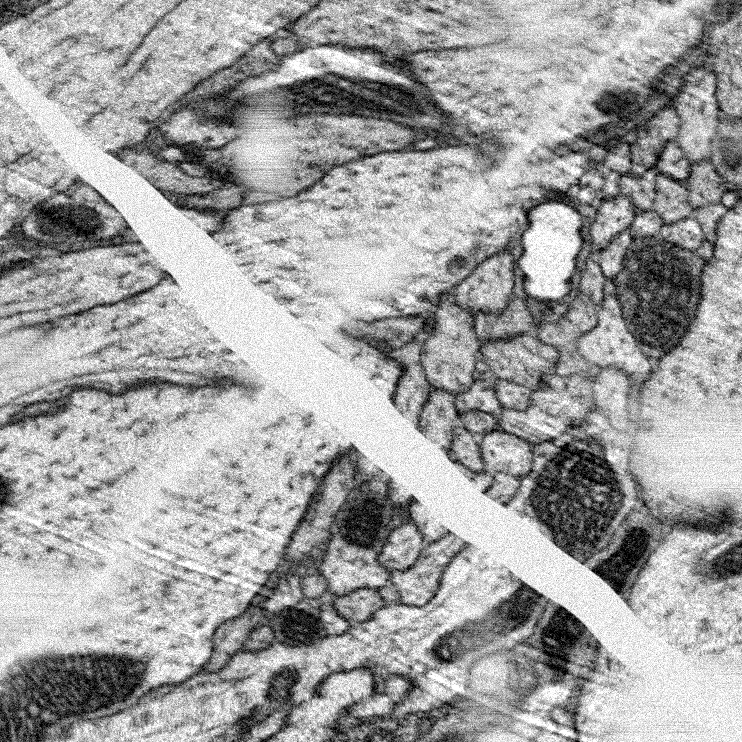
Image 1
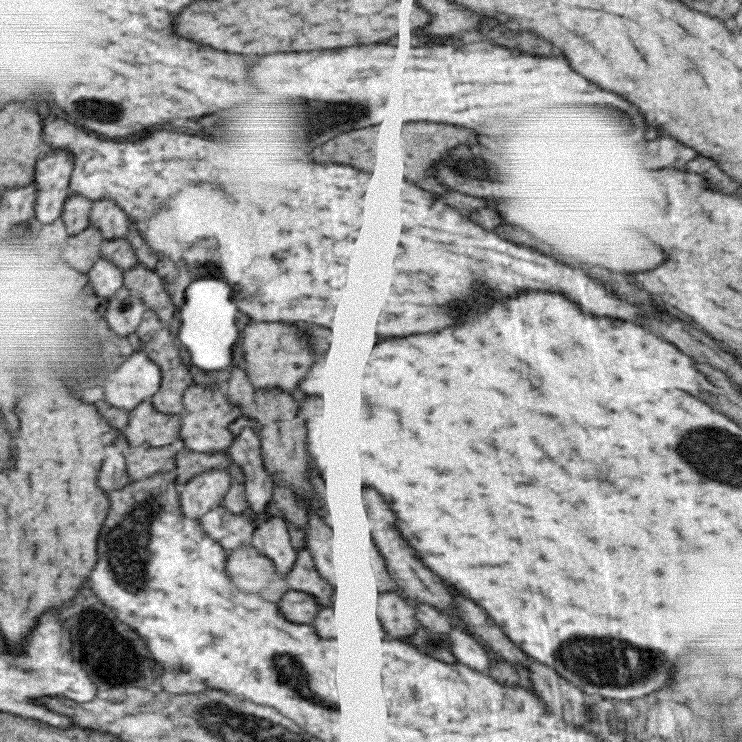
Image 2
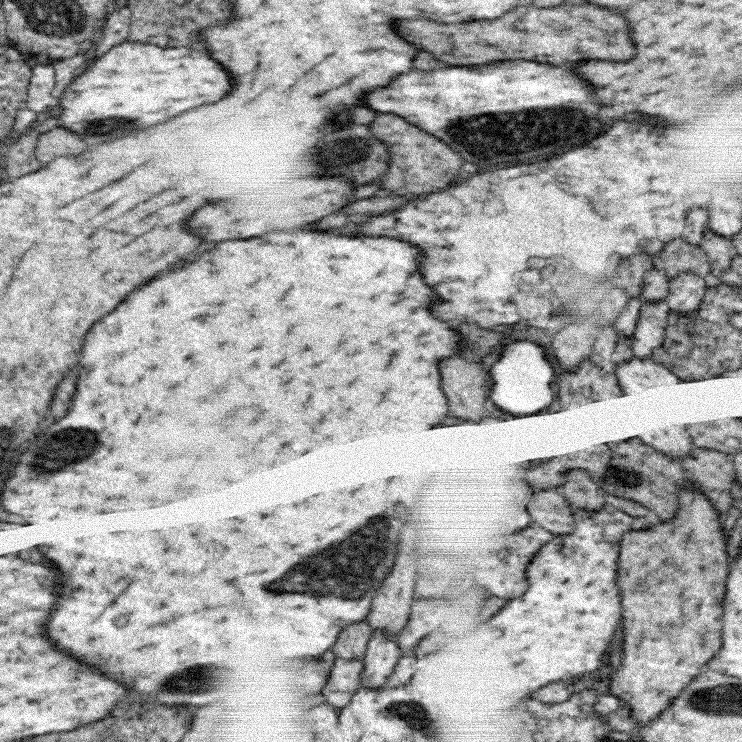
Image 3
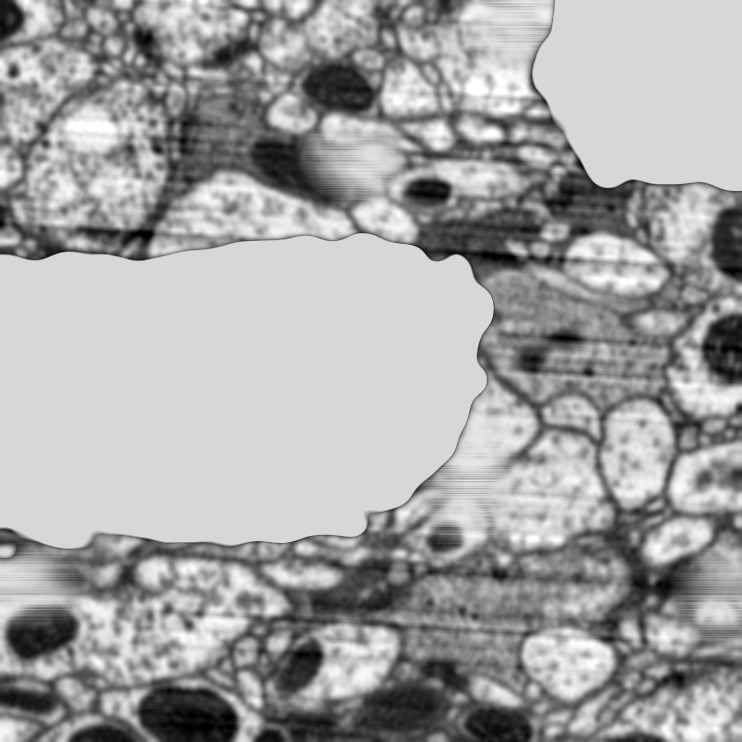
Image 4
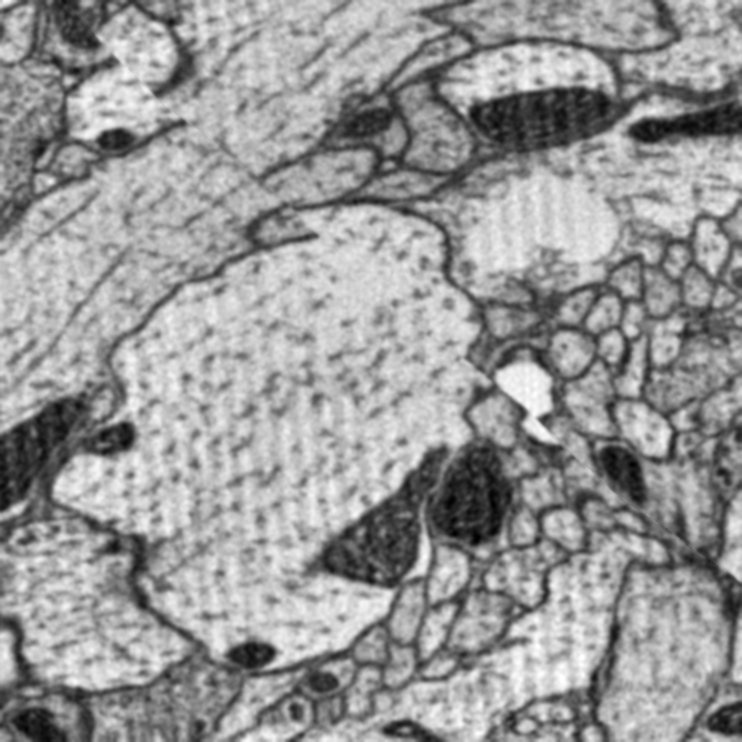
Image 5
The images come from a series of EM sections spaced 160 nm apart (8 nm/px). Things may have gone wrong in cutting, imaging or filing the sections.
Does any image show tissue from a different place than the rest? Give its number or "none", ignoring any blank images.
4

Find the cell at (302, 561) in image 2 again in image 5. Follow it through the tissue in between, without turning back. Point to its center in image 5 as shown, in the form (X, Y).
(403, 662)

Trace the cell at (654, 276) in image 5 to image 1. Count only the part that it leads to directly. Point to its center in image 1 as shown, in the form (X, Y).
(672, 200)

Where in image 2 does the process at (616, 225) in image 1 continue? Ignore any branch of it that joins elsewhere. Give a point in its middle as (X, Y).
(145, 286)

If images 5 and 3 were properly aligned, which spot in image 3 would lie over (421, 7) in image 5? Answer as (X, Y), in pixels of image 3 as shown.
(423, 28)

